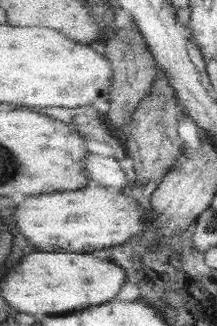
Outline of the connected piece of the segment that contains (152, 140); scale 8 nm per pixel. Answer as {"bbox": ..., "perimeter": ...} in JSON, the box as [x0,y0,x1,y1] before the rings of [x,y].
{"bbox":[124,71,188,186],"perimeter":[[[164,71],[161,72],[161,78],[156,79],[150,94],[139,104],[124,134],[128,157],[135,163],[135,184],[145,186],[147,183],[153,183],[153,181],[162,181],[177,163],[177,159],[179,159],[181,153],[183,153],[181,150],[183,139],[179,137],[179,131],[177,131],[177,127],[179,127],[179,125],[177,125],[177,113],[188,117],[188,115],[184,113],[185,110],[186,109],[182,108],[182,104],[178,102],[178,95],[174,92],[174,87],[170,85],[170,76],[166,75]]]}

